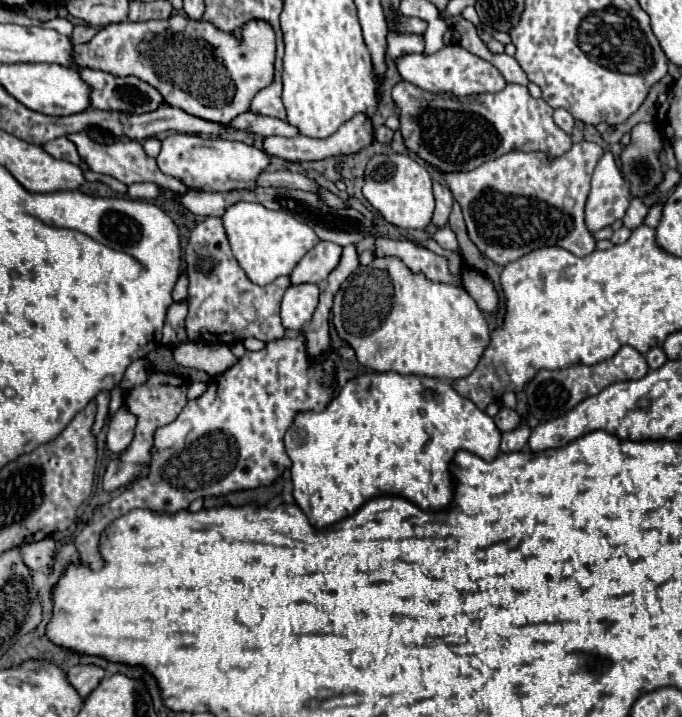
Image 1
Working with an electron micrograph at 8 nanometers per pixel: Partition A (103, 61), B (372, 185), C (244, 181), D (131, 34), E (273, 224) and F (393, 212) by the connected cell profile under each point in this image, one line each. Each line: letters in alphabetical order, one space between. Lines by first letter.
A D
B F
C
E

